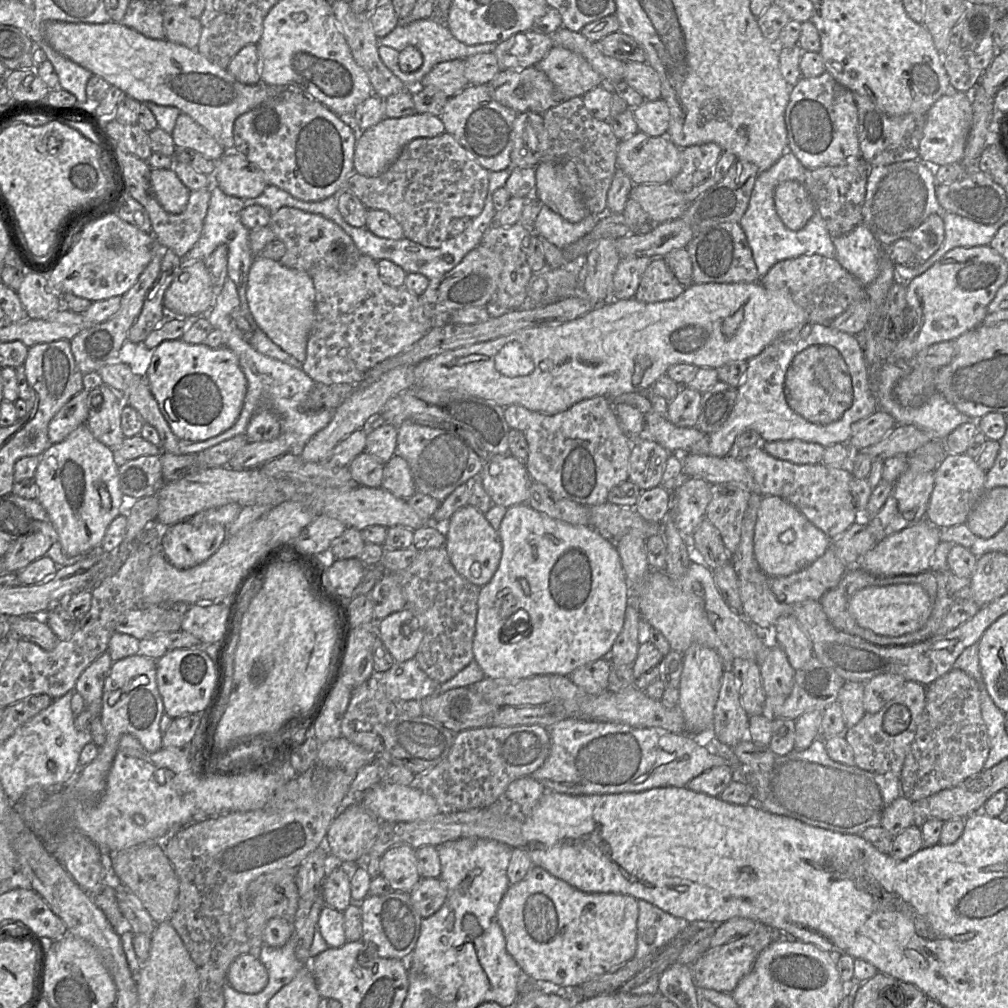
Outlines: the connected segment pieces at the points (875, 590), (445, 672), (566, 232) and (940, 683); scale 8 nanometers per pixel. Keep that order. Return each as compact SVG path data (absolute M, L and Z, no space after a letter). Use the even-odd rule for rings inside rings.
M918 584L870 586L853 594L848 609L861 627L879 635L897 637L921 629L931 615L933 601Z
M445 546L417 551L409 567L389 574L398 575L398 582L401 584L406 601L405 608L417 617L423 630L423 639L415 655L419 667L437 684L450 680L474 660L472 647L481 587L472 584L455 570Z
M542 205L530 230L563 250L588 234L595 227L598 218L590 213L580 222L571 223L549 207Z
M952 669L926 687L925 706L900 774L902 796L917 802L983 770L990 747L979 696L976 681L959 669Z

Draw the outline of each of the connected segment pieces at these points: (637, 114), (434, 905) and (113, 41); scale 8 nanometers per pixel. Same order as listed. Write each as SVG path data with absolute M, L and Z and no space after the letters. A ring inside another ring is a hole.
M663 99L645 101L632 110L638 131L652 137L667 135L670 111Z
M440 877L422 878L409 892L409 896L419 915L427 918L442 907L447 897L447 888Z
M47 21L44 24L44 39L48 45L58 52L59 54L65 56L66 58L72 60L83 68L89 70L93 75L103 78L111 86L115 86L121 91L123 91L126 96L129 96L139 103L152 102L159 106L174 106L178 108L182 113L189 115L194 121L201 125L224 149L226 152L234 151L234 138L233 138L233 127L236 118L245 112L252 110L253 108L259 106L260 104L272 99L283 89L291 89L292 87L271 87L263 82L259 82L254 85L247 85L236 80L227 69L223 69L210 60L204 57L198 52L198 50L189 49L183 45L169 41L168 39L150 39L145 37L141 33L128 28L120 22L109 21L107 23L101 24L87 24L87 23L67 23L60 21Z

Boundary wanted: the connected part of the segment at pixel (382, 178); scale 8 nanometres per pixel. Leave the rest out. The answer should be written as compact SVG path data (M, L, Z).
M446 131L431 138L415 138L388 168L376 177L353 172L347 188L367 209L389 213L402 227L405 238L437 248L449 235L453 219L474 218L484 207L489 171L483 168Z

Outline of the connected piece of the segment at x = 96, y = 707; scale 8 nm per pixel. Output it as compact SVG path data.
M107 651L103 652L78 677L74 691L84 699L86 707L93 717L99 717L102 708L103 683L113 661Z

